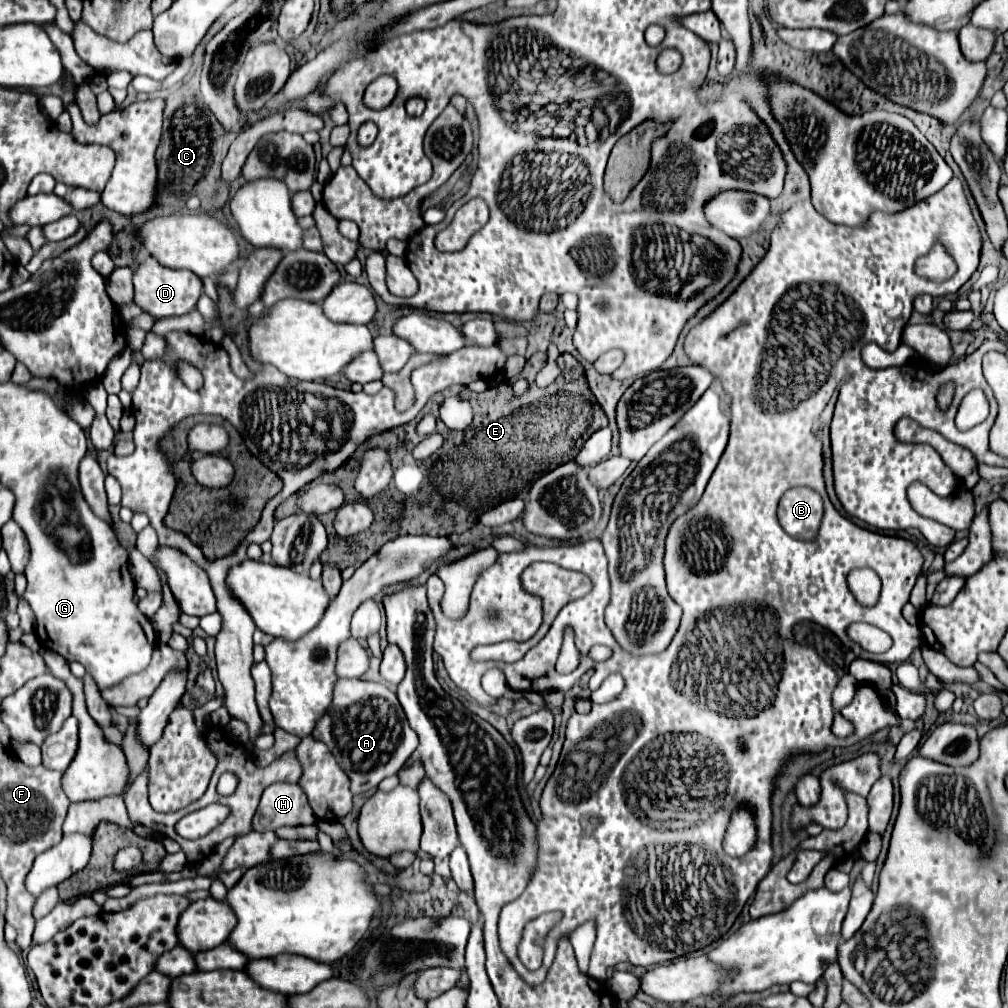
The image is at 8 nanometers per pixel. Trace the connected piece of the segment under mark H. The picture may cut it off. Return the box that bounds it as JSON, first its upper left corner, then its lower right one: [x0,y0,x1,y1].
[254,782,316,830]

